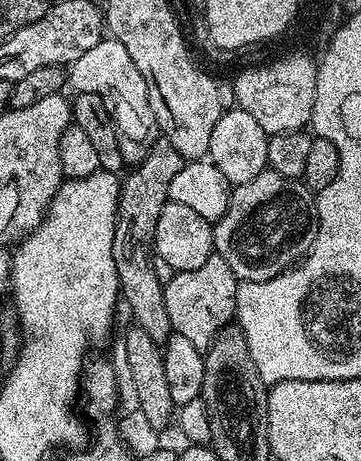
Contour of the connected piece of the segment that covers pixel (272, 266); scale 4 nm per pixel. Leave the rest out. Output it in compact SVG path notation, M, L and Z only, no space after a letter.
M264 171L257 179L232 188L229 207L213 228L215 252L229 263L239 281L273 279L307 256L317 228L315 197L302 180Z

